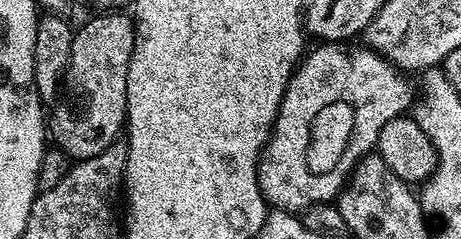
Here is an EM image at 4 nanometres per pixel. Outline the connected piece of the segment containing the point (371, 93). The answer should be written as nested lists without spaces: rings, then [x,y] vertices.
[[[344,41],[342,43],[318,44],[316,51],[308,50],[304,54],[300,64],[291,75],[291,80],[287,86],[285,97],[279,106],[279,112],[275,118],[275,127],[271,131],[271,140],[267,142],[267,148],[263,150],[263,156],[259,159],[259,192],[272,208],[289,211],[292,213],[302,213],[311,207],[318,207],[320,203],[329,203],[338,200],[339,192],[347,185],[347,180],[351,177],[351,171],[359,164],[359,160],[366,155],[372,154],[376,150],[375,142],[385,125],[385,121],[393,121],[393,117],[410,112],[413,107],[413,91],[411,95],[411,83],[406,74],[394,67],[387,59],[381,58],[379,54],[372,51],[366,45],[360,45],[355,41]]]

